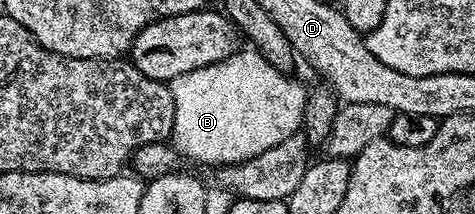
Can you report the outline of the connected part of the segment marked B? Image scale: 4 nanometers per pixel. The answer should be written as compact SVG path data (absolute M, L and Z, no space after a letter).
M255 49L248 50L236 50L223 61L169 80L169 92L175 101L171 143L186 160L210 163L211 168L218 169L226 164L245 162L302 130L307 87L296 83L292 74L279 70Z

